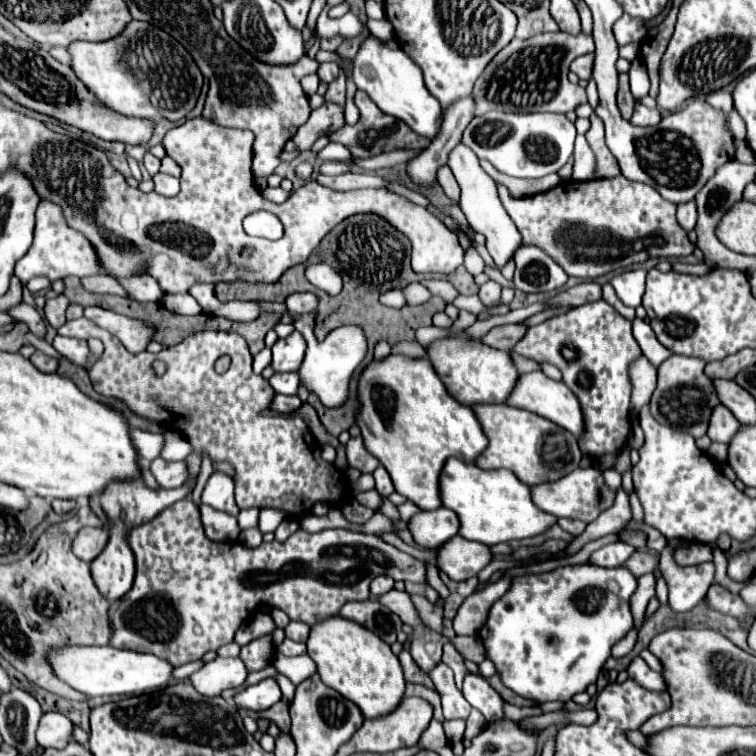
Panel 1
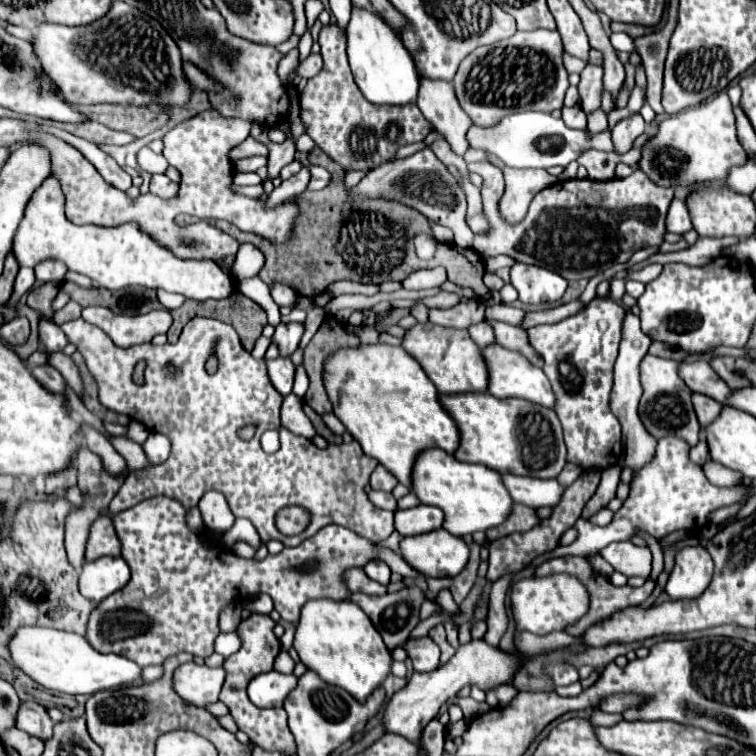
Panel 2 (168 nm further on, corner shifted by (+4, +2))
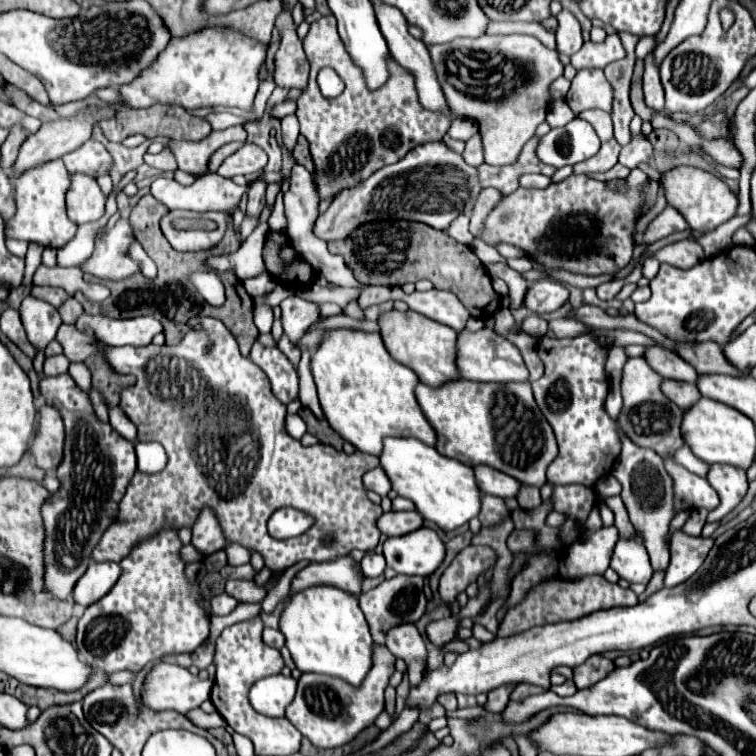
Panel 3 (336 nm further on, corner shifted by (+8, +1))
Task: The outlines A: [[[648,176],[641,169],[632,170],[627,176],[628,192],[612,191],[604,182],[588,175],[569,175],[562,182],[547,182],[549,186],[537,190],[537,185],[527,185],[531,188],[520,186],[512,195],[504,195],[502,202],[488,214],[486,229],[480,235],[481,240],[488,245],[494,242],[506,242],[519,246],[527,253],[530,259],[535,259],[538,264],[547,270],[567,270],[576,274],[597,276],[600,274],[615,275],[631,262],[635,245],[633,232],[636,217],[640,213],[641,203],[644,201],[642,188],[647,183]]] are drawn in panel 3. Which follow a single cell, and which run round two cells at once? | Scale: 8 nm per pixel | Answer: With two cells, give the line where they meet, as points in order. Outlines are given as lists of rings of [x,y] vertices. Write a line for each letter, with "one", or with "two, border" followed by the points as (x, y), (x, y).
A: one

